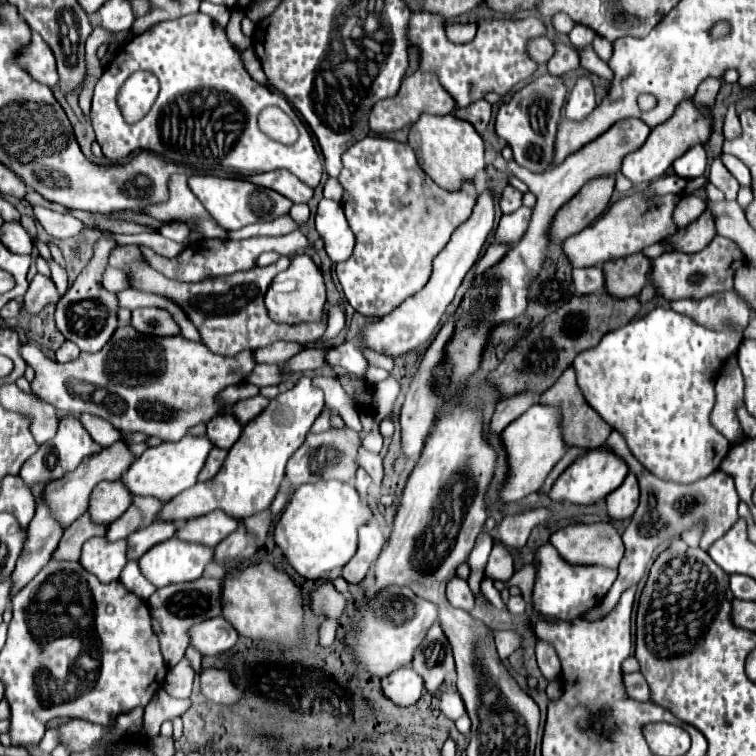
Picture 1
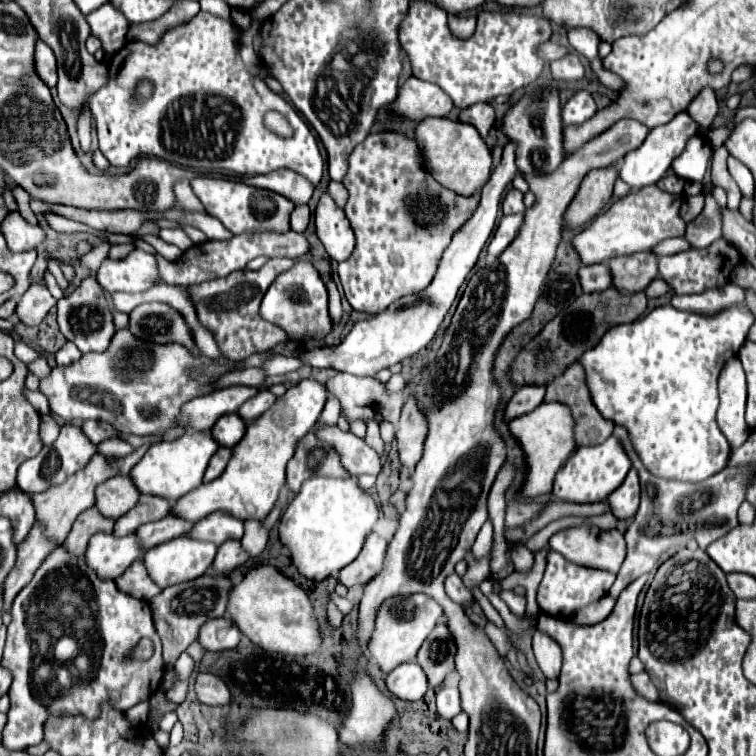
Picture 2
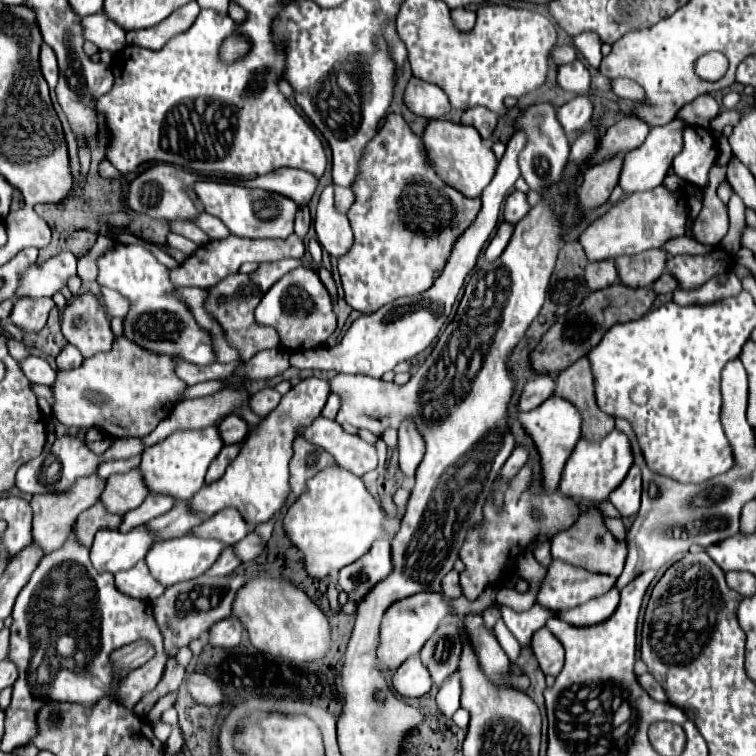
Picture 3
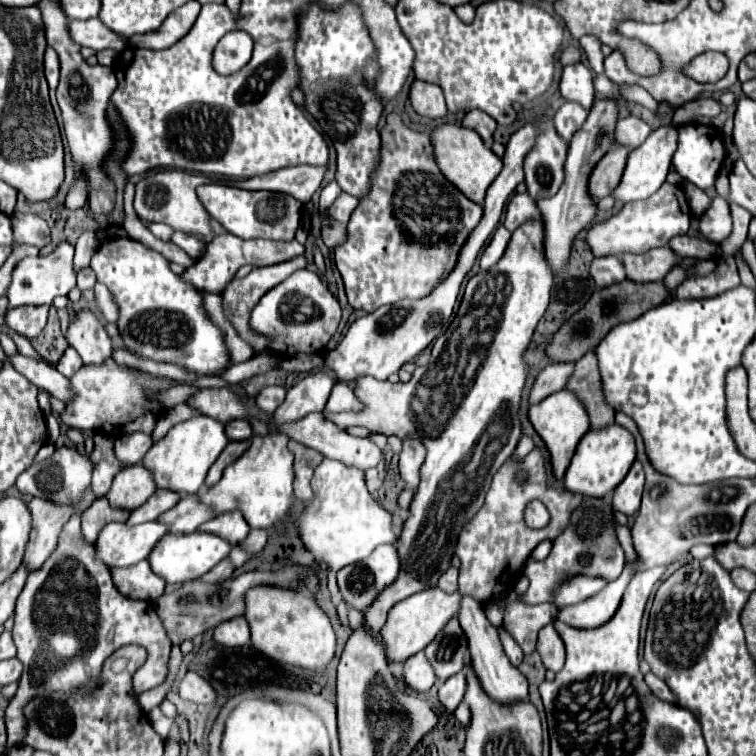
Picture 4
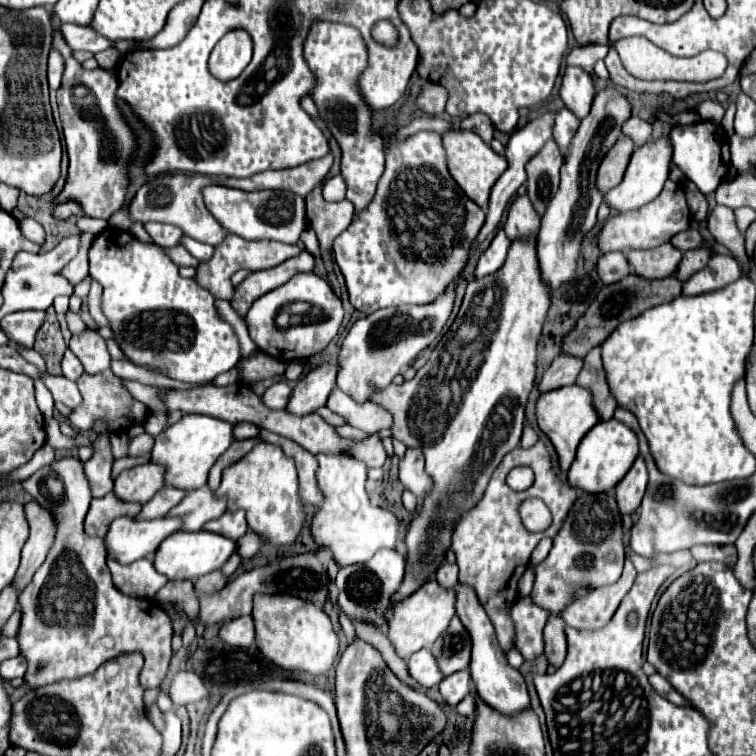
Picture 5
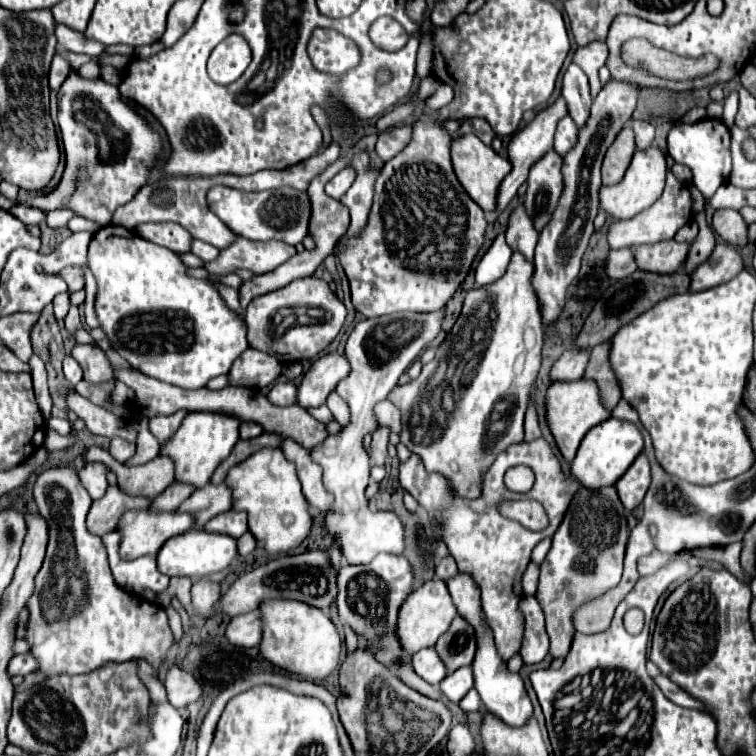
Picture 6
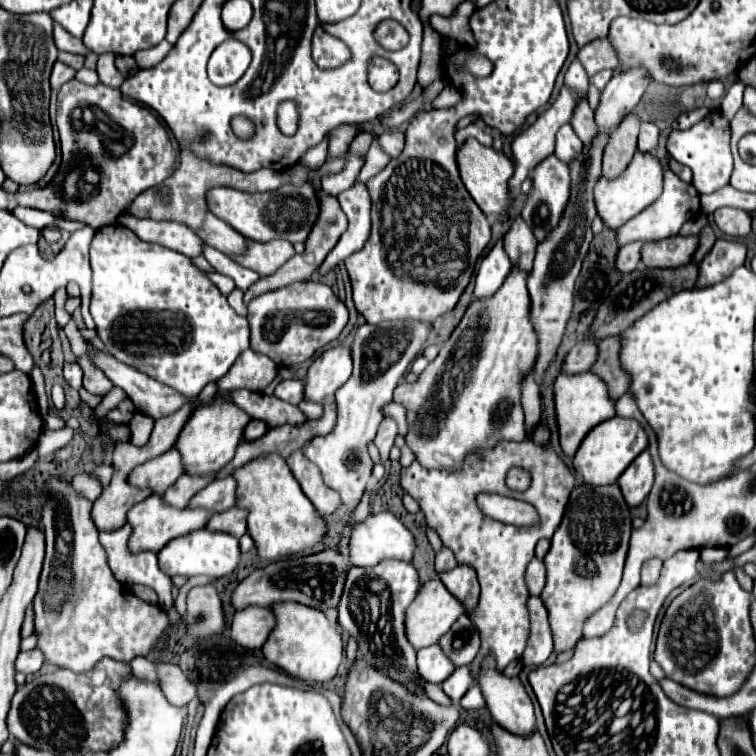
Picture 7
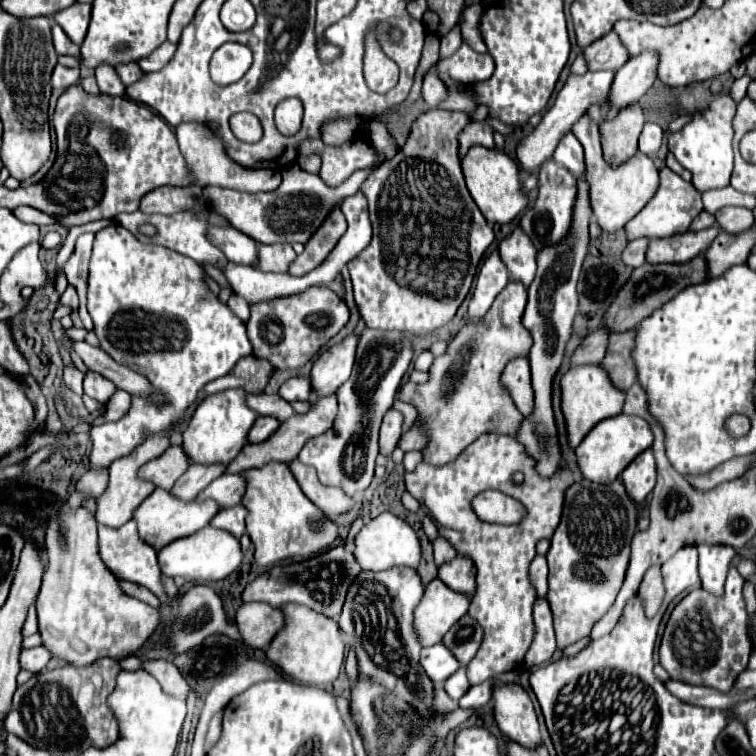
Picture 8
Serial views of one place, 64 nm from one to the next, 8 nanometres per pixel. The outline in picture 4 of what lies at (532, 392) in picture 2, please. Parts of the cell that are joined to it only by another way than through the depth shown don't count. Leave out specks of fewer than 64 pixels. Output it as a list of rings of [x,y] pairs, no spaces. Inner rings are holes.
[[[548,364],[534,380],[534,386],[530,390],[530,398],[528,398],[528,404],[534,406],[538,402],[542,402],[546,396],[554,394],[554,392],[560,392],[570,374],[572,374],[572,368],[574,364]]]

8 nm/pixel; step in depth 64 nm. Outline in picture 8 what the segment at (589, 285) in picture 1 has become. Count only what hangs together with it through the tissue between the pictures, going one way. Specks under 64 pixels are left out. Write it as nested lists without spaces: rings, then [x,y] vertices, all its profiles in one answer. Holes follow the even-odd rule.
[[[648,238],[632,240],[622,252],[622,262],[630,268],[642,266],[646,262],[646,246],[648,246]]]

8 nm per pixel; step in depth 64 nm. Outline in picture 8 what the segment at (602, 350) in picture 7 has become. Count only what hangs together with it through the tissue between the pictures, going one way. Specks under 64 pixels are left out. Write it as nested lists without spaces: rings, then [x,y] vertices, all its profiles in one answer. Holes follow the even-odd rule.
[[[634,332],[608,336],[606,356],[600,362],[600,366],[606,368],[608,378],[618,390],[628,390],[636,382],[636,368],[630,358],[632,346],[634,346]]]

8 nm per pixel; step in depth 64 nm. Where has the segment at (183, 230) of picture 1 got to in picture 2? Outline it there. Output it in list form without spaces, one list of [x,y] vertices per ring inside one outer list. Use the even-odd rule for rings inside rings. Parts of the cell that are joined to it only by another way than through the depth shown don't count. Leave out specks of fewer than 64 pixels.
[[[162,228],[160,238],[178,246],[180,250],[188,250],[192,246],[192,240],[186,236],[186,232],[182,232],[182,228]]]

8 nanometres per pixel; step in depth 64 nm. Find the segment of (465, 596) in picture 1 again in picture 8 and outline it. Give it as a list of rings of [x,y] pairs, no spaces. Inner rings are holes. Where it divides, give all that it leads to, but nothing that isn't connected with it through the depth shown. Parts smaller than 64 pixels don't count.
[[[438,536],[436,542],[434,542],[434,558],[436,558],[436,564],[442,566],[442,564],[454,560],[454,556],[456,556],[456,550],[442,536]]]

